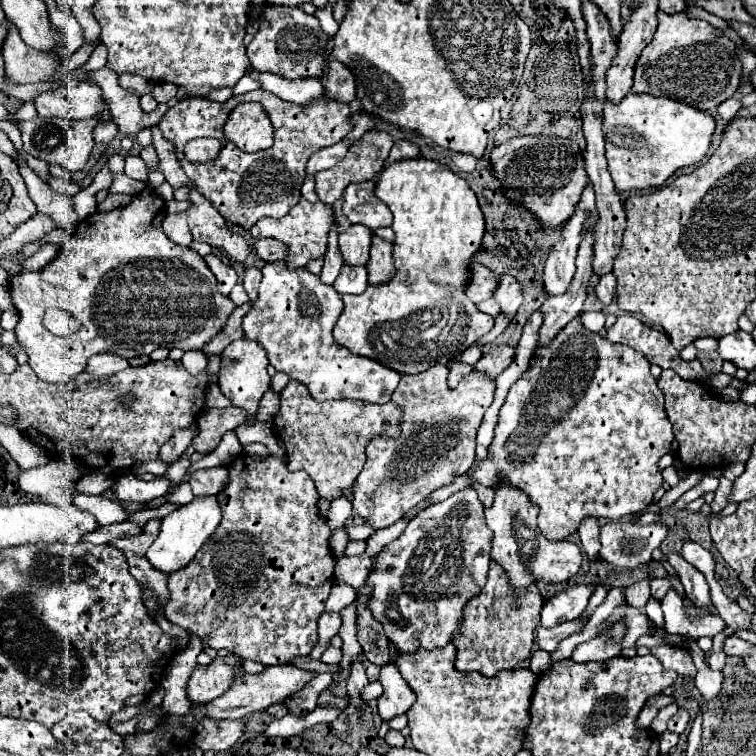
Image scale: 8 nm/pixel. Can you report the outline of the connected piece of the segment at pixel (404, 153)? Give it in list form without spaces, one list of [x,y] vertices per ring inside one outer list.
[[[399,139],[395,141],[391,153],[389,153],[389,159],[387,163],[391,161],[401,161],[401,159],[413,159],[413,157],[419,157],[419,147],[411,141],[405,141],[405,139]]]

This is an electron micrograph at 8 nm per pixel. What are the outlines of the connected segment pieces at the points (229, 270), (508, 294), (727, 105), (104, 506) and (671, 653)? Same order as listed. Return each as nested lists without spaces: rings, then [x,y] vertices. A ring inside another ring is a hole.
[[[205,255],[205,263],[207,267],[213,271],[213,275],[217,277],[217,287],[221,293],[231,293],[233,285],[237,283],[237,273],[231,265],[225,265],[217,255]]]
[[[503,275],[503,277],[499,277],[499,287],[495,289],[493,299],[499,303],[503,315],[513,317],[517,313],[521,301],[523,301],[521,285],[511,275]]]
[[[733,95],[731,99],[727,99],[725,103],[721,103],[717,107],[717,113],[719,113],[719,117],[723,121],[729,121],[729,119],[733,119],[737,115],[739,109],[741,109],[741,99],[739,99],[739,95]]]
[[[77,493],[75,505],[81,507],[83,511],[89,511],[97,519],[99,525],[107,525],[107,523],[113,523],[113,521],[125,521],[125,517],[127,517],[121,503],[107,499],[107,497],[101,497],[101,495]]]
[[[659,645],[659,647],[651,649],[651,655],[655,655],[665,669],[673,669],[673,671],[677,671],[679,675],[683,675],[687,679],[695,679],[695,675],[697,675],[695,663],[693,663],[693,659],[691,659],[691,655],[685,647]]]

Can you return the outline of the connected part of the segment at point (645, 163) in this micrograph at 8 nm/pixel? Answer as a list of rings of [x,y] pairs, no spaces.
[[[629,93],[621,103],[605,101],[605,157],[615,191],[661,187],[673,171],[701,163],[709,151],[713,131],[715,119],[711,115],[665,97]]]

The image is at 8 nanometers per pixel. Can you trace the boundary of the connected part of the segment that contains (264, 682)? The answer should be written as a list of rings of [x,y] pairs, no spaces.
[[[273,665],[257,675],[249,675],[249,673],[241,671],[241,675],[237,677],[237,683],[233,683],[229,693],[221,695],[221,699],[213,699],[207,703],[207,713],[213,719],[239,719],[257,709],[263,709],[263,707],[269,707],[275,703],[283,703],[287,697],[291,697],[293,693],[303,689],[307,685],[307,681],[311,681],[311,679],[313,679],[313,675],[309,675],[307,671],[301,671],[293,665],[277,665],[277,667]]]

